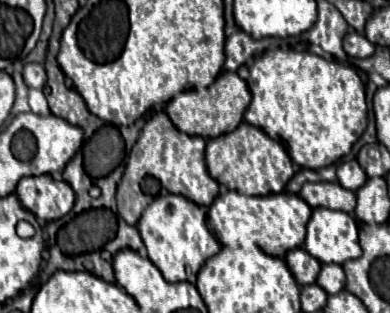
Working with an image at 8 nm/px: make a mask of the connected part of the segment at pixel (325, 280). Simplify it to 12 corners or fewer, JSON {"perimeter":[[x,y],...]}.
{"perimeter":[[322,265],[318,281],[328,295],[340,293],[346,275],[340,265]]}

